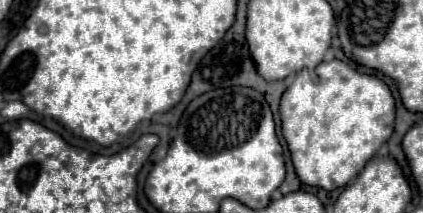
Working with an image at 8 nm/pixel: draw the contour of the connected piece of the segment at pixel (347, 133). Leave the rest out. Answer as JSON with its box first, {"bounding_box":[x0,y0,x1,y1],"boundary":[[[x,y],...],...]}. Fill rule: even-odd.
{"bounding_box":[280,59,396,191],"boundary":[[[332,59],[328,63],[320,63],[314,71],[302,69],[296,75],[294,83],[282,95],[280,117],[282,135],[290,147],[294,169],[300,181],[322,187],[326,191],[334,191],[348,185],[364,169],[368,159],[372,159],[378,149],[390,139],[394,131],[396,103],[382,79],[378,79],[376,75],[360,73],[340,59]]]}

